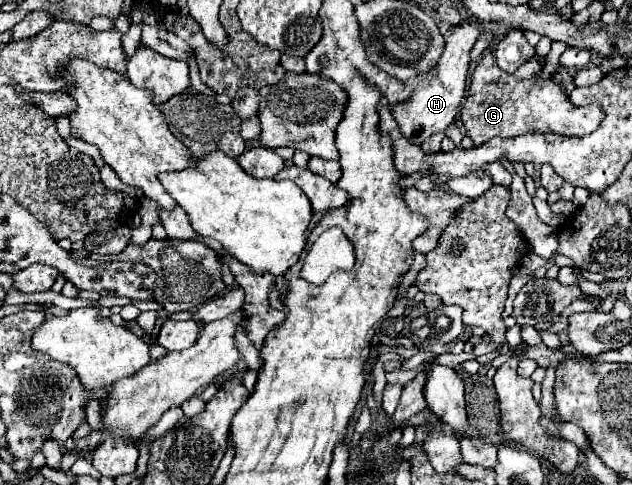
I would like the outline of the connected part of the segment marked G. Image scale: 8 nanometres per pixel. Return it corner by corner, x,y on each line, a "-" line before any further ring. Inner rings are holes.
488,53
478,61
472,73
472,85
468,89
466,103
460,113
466,135
476,147
492,137
516,137
528,131
544,131
572,137
586,135
598,129
600,121
604,119
604,111
600,109
600,105
576,107
570,103
568,95
554,79
544,79
542,83
538,83
540,75
542,71
534,73
530,79
518,79
510,73
504,73
496,63
494,53

